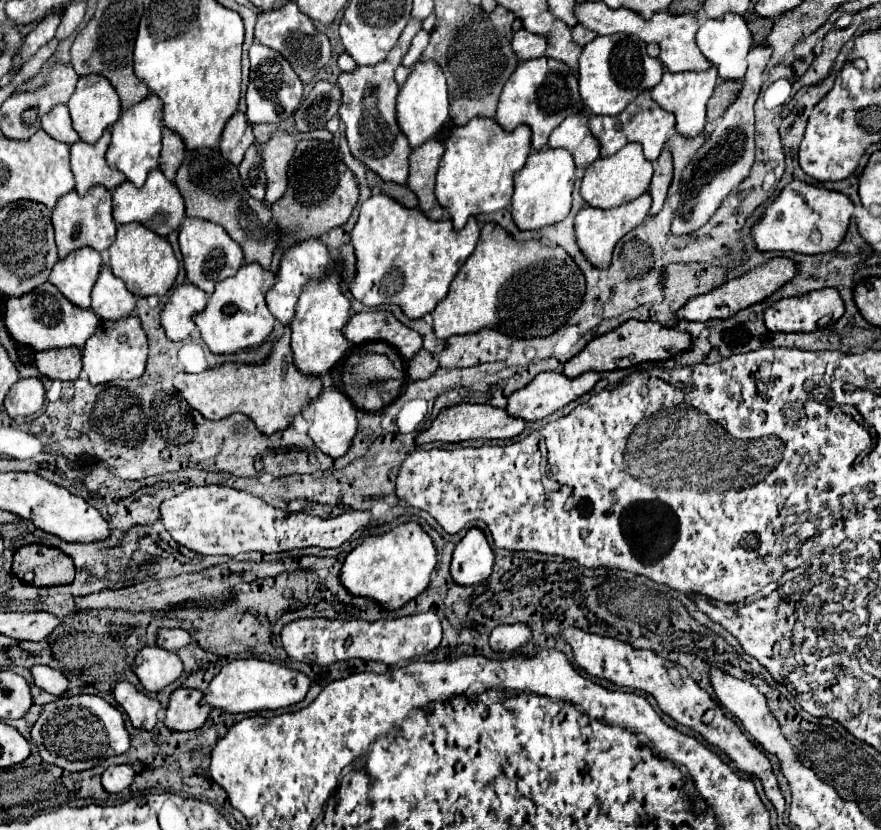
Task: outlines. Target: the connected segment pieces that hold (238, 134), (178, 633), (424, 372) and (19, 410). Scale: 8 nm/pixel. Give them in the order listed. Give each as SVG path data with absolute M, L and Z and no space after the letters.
M236 112L224 126L222 138L220 138L220 152L224 158L232 160L232 164L240 164L244 158L244 152L254 144L254 132L252 124L246 120L244 112Z
M160 628L156 632L156 644L164 650L178 650L190 642L190 634L186 630L172 630L172 628Z
M418 350L416 356L412 356L406 364L406 372L410 380L424 380L428 376L432 376L438 370L438 364L434 358L430 358L428 350Z
M20 378L6 394L4 408L10 418L24 420L36 414L44 404L44 386L40 378Z

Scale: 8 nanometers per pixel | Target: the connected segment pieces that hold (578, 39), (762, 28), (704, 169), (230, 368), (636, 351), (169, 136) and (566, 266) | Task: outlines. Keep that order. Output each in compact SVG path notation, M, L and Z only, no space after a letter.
M572 26L572 38L574 38L574 42L576 42L578 46L586 46L588 42L592 42L592 40L596 38L596 32L584 30L584 28L580 28L580 26Z
M758 14L748 16L748 28L754 36L754 44L764 44L772 24L774 24L774 18L764 18L764 16L758 16Z
M754 46L748 52L748 70L742 80L742 90L738 98L724 110L722 118L718 120L714 132L710 134L708 142L694 154L686 170L682 172L682 200L678 210L674 212L672 220L672 234L692 234L702 224L708 222L708 218L716 212L720 202L738 188L738 184L748 176L748 170L754 162L754 102L758 98L758 92L762 88L762 72L772 56L770 46Z
M284 326L280 338L272 338L272 350L262 364L226 362L214 368L206 368L200 374L178 374L174 378L176 390L182 398L208 420L220 420L234 412L248 414L264 434L272 434L288 428L290 418L302 412L304 404L320 394L324 378L304 374L296 368L290 350L290 328Z
M628 320L620 324L618 328L596 336L592 342L584 346L580 354L570 358L564 364L562 374L568 378L576 378L584 372L608 372L608 370L618 370L618 368L630 368L642 362L652 362L652 360L666 360L672 358L684 350L690 348L690 336L686 332L674 330L674 328L664 328L662 324L656 322L640 322L640 320Z
M162 128L162 154L160 154L160 164L158 168L164 172L164 176L172 182L174 180L174 174L178 170L178 166L182 164L182 158L184 158L184 152L186 152L186 146L184 146L184 140L172 132L170 128Z
M488 222L482 226L476 250L458 270L450 284L448 296L432 310L434 332L438 338L454 334L470 334L480 328L496 328L512 338L534 338L548 336L562 328L570 316L578 310L584 298L584 274L578 270L574 260L560 246L544 246L540 240L518 242L500 224Z

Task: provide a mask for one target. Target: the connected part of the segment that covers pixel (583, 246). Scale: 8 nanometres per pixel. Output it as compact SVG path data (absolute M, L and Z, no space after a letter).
M644 192L636 200L624 204L624 206L618 206L618 208L610 208L610 210L600 210L600 208L592 208L592 206L582 208L576 214L574 226L576 226L576 240L578 240L578 246L584 252L584 256L594 266L606 266L610 262L612 248L616 246L616 242L620 240L620 236L624 236L626 232L630 232L632 228L636 228L638 224L642 224L644 218L650 212L650 206L652 206L652 198L650 198L648 192Z

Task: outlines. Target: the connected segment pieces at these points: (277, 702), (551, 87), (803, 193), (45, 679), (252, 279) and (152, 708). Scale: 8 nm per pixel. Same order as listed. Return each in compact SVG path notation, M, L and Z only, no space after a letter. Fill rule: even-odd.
M256 658L232 660L212 678L212 682L208 684L208 690L204 692L202 702L230 714L278 710L304 700L308 686L310 686L310 680L302 672L290 670L286 666L266 662L266 660L256 660Z
M542 56L518 64L514 74L502 88L498 112L494 118L506 130L514 130L518 124L528 124L532 128L532 148L542 150L548 144L548 136L552 134L552 130L562 124L564 118L574 114L578 102L580 94L576 74L564 62Z
M794 180L776 196L774 202L766 206L760 220L752 224L750 234L752 234L756 248L762 252L764 250L800 252L800 254L832 252L846 234L852 210L854 210L854 204L850 202L848 196L814 186L814 184L806 184L802 180ZM814 228L820 232L818 244L810 240L810 232Z
M32 666L30 674L32 674L32 680L38 688L42 688L50 694L56 694L56 696L62 696L70 686L68 678L50 666Z
M242 264L238 268L238 272L234 276L230 276L228 280L222 280L216 284L216 290L214 294L210 296L206 308L200 312L200 314L194 314L192 316L192 322L196 324L204 344L210 348L210 352L214 354L230 354L230 352L238 352L238 350L244 350L244 348L250 348L250 346L258 346L262 344L270 332L272 332L272 326L274 326L274 318L266 306L266 292L268 292L268 286L274 284L274 274L266 268L262 268L260 264Z
M128 680L116 684L114 698L124 708L124 712L128 714L128 718L130 718L134 728L144 728L144 730L154 728L154 724L158 720L156 714L160 710L158 700L140 694Z

